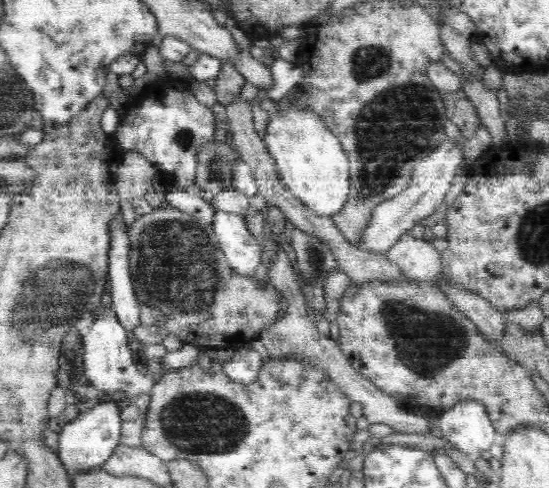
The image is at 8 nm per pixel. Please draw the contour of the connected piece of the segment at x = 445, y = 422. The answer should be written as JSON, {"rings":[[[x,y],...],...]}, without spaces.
{"rings":[[[459,397],[450,410],[437,418],[440,418],[436,424],[442,429],[443,436],[467,455],[479,455],[500,439],[481,397]]]}

